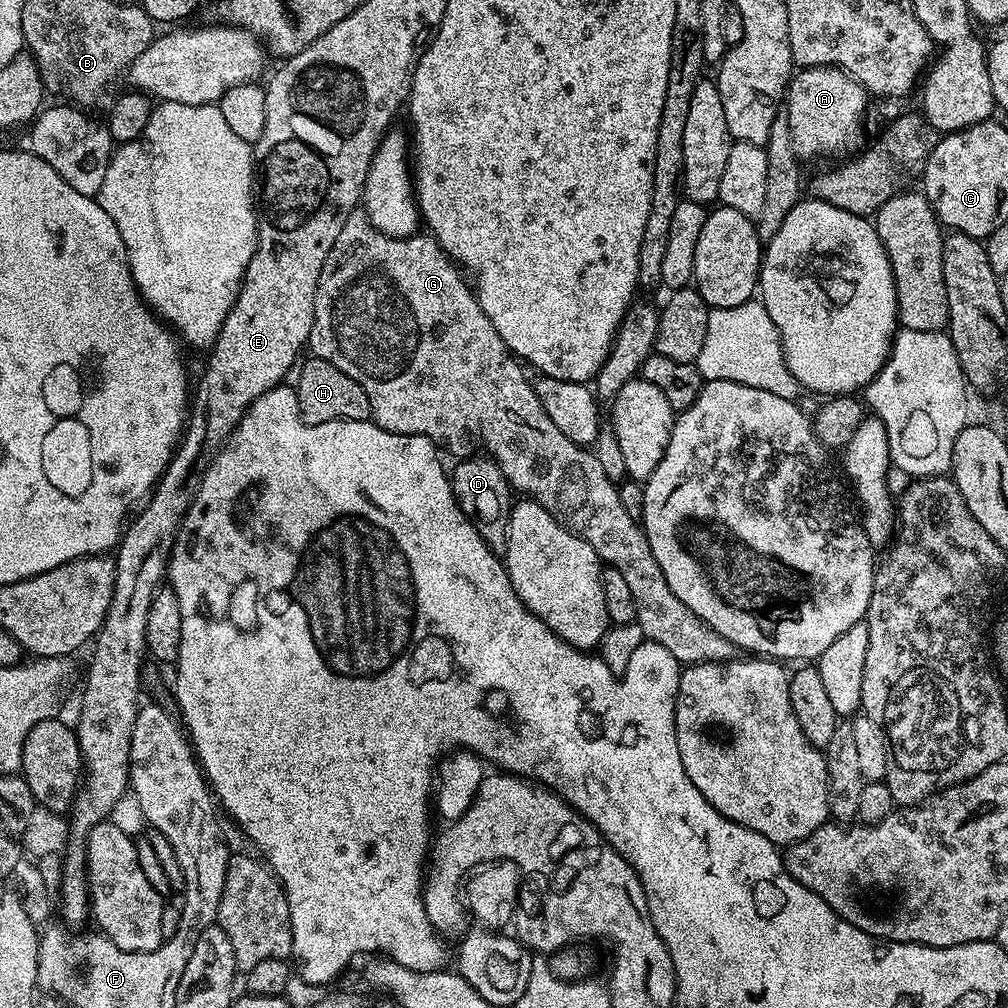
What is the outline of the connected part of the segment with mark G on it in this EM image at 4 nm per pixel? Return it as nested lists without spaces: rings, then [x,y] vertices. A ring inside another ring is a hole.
[[[363,211],[351,212],[342,226],[342,231],[338,234],[338,239],[334,242],[334,250],[330,250],[330,254],[322,266],[322,274],[318,278],[316,297],[314,298],[314,326],[310,330],[310,338],[307,342],[310,352],[312,348],[311,355],[315,359],[325,360],[338,366],[338,370],[342,370],[342,374],[350,374],[350,378],[354,378],[354,382],[358,382],[358,386],[362,386],[362,390],[366,390],[366,398],[370,398],[370,406],[372,407],[371,421],[382,430],[390,430],[394,434],[406,434],[407,436],[424,436],[432,441],[437,449],[449,448],[452,452],[461,451],[460,453],[465,451],[463,448],[471,440],[481,440],[488,447],[485,448],[487,455],[495,460],[497,466],[502,470],[502,474],[517,493],[538,501],[543,508],[550,510],[552,517],[560,524],[566,525],[576,536],[581,536],[607,567],[622,570],[622,578],[626,578],[626,583],[630,585],[630,591],[634,594],[636,623],[640,624],[647,639],[654,641],[658,646],[666,646],[666,650],[670,650],[670,654],[674,654],[674,658],[680,661],[681,665],[737,659],[738,649],[735,645],[724,638],[722,634],[716,633],[706,622],[702,622],[702,618],[695,616],[686,605],[678,602],[678,594],[674,594],[674,590],[670,590],[670,582],[666,582],[666,574],[662,574],[662,566],[658,566],[658,562],[654,558],[654,550],[650,550],[650,542],[646,538],[643,527],[634,518],[630,518],[630,514],[626,514],[626,506],[622,506],[618,484],[606,476],[601,463],[598,462],[598,458],[592,450],[589,450],[585,445],[570,442],[570,438],[566,438],[566,434],[562,434],[562,430],[558,430],[558,426],[554,426],[550,414],[546,414],[546,410],[538,398],[533,381],[531,379],[528,381],[528,376],[524,373],[526,371],[525,365],[512,355],[506,342],[502,342],[502,338],[498,338],[498,330],[494,330],[494,322],[490,322],[490,318],[486,318],[482,306],[476,301],[475,291],[470,287],[469,281],[467,279],[464,281],[460,277],[462,275],[461,269],[457,267],[451,256],[446,255],[435,238],[428,234],[420,235],[387,236],[368,221]]]

